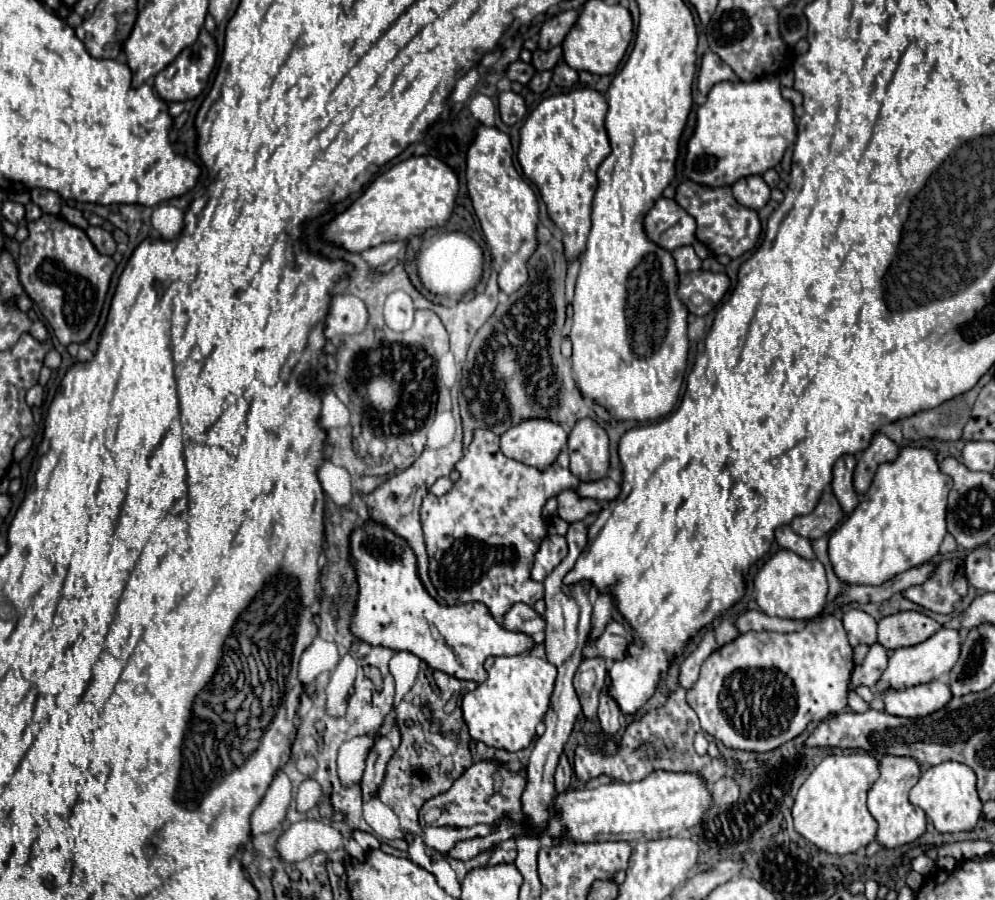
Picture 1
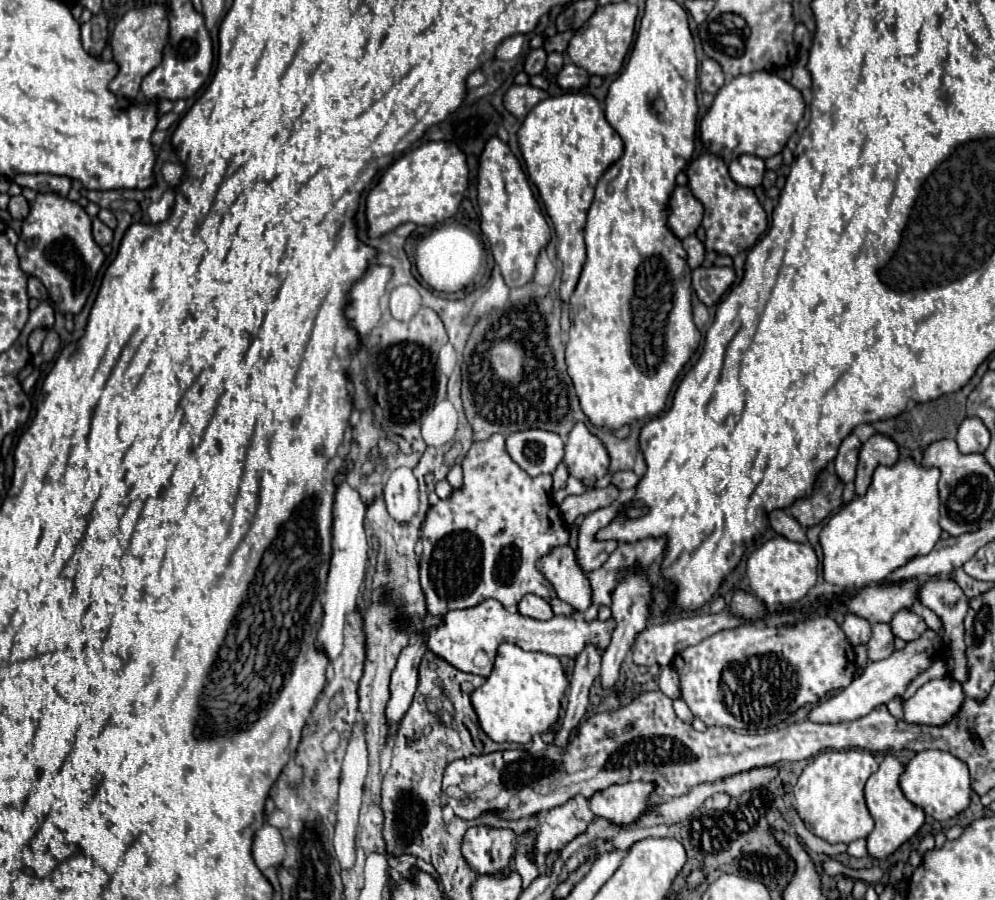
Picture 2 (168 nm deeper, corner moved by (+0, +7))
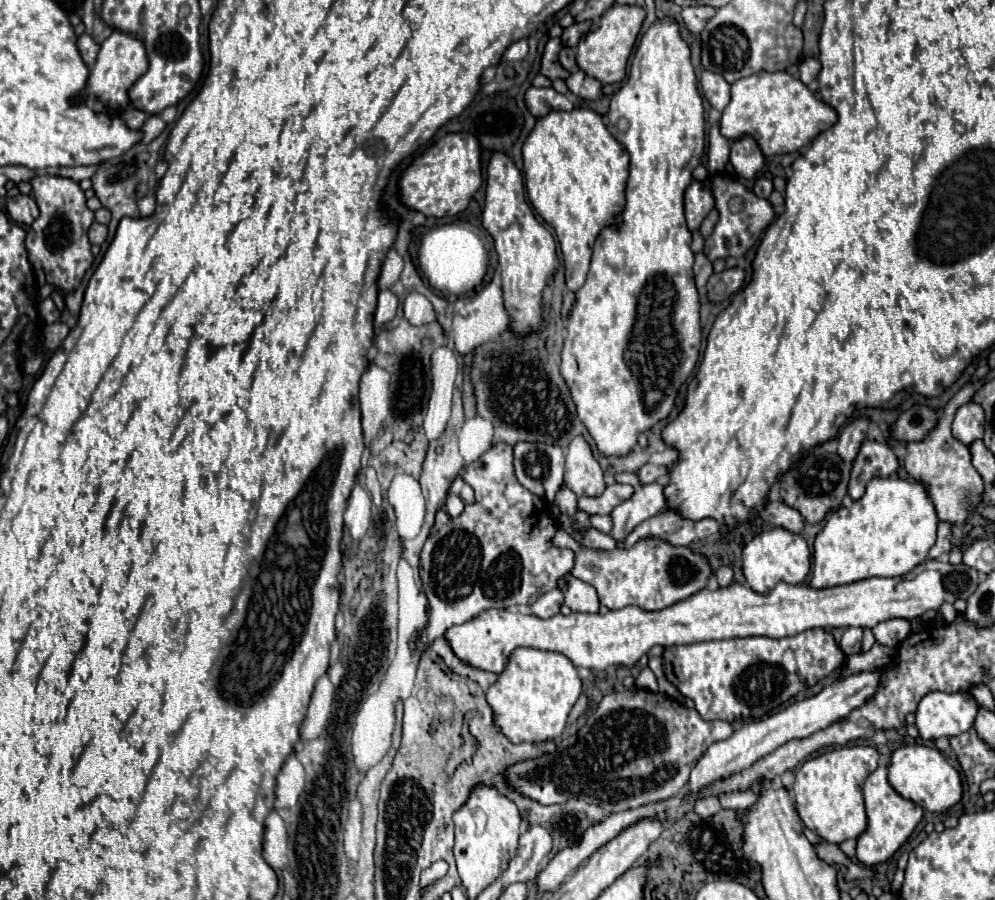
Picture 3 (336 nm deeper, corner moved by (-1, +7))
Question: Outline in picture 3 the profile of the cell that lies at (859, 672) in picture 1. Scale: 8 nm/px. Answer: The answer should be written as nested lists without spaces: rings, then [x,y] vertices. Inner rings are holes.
[[[894,618],[888,622],[880,622],[872,628],[876,642],[882,646],[898,646],[910,634],[910,622],[902,618]]]

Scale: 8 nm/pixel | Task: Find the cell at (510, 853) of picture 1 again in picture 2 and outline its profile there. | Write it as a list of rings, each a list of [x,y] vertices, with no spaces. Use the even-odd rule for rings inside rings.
[[[473,826],[465,832],[461,854],[467,866],[477,874],[499,874],[509,866],[515,848],[513,830]]]

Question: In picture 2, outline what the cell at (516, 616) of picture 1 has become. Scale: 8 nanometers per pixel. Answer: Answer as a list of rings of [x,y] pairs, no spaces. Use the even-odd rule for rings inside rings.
[[[525,594],[517,608],[519,608],[519,614],[535,618],[535,620],[551,620],[553,618],[553,610],[551,610],[549,602],[535,594]]]

